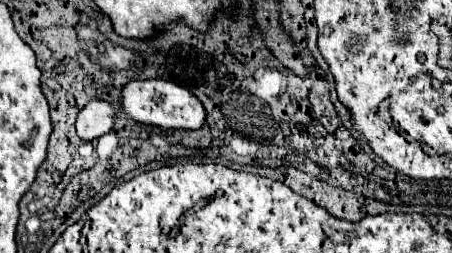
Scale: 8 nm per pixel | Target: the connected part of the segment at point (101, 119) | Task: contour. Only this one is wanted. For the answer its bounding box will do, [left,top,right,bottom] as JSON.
[77,99,114,142]

